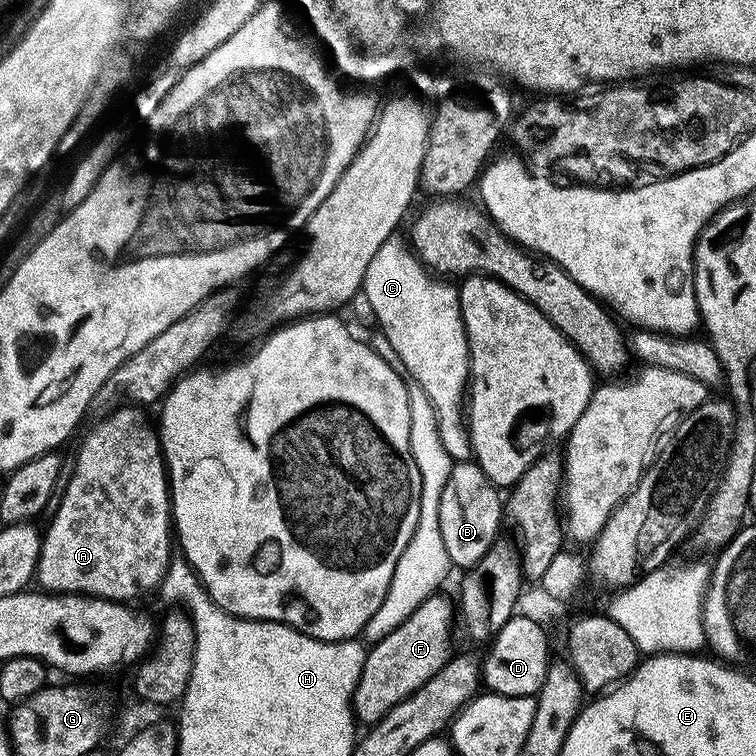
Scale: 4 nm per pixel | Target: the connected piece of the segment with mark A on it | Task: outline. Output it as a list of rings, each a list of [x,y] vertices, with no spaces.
[[[119,406],[103,419],[97,419],[74,454],[75,464],[61,505],[50,518],[52,524],[43,533],[35,583],[49,594],[96,596],[100,600],[132,602],[143,592],[155,593],[164,582],[168,563],[174,555],[172,497],[160,451],[157,429],[148,425],[141,409]]]

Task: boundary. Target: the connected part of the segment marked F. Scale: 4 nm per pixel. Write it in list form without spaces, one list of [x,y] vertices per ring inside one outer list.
[[[440,595],[428,596],[426,602],[422,602],[422,606],[418,606],[418,610],[414,610],[414,614],[410,614],[410,618],[406,618],[406,622],[402,622],[402,626],[398,626],[398,630],[390,630],[390,634],[386,634],[386,638],[375,641],[367,649],[362,674],[358,678],[352,695],[352,711],[361,725],[377,724],[391,708],[398,706],[398,702],[410,698],[410,694],[414,694],[414,690],[418,690],[430,678],[434,678],[434,674],[438,674],[438,670],[442,670],[442,666],[450,659],[450,653],[453,651],[451,648],[454,604],[453,601],[451,604],[446,597]]]

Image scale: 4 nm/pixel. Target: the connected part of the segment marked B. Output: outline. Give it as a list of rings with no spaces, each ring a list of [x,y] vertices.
[[[472,460],[453,463],[442,502],[438,502],[438,526],[442,530],[442,543],[453,565],[460,570],[472,569],[501,535],[500,519],[506,516],[501,489],[492,484]]]

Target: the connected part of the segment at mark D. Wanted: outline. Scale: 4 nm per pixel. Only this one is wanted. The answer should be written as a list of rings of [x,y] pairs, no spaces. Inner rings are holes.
[[[513,615],[509,618],[499,633],[492,637],[487,645],[488,653],[482,656],[482,684],[488,692],[497,692],[500,696],[535,696],[539,692],[542,682],[546,682],[548,665],[548,636],[545,625],[536,624],[529,618]]]

